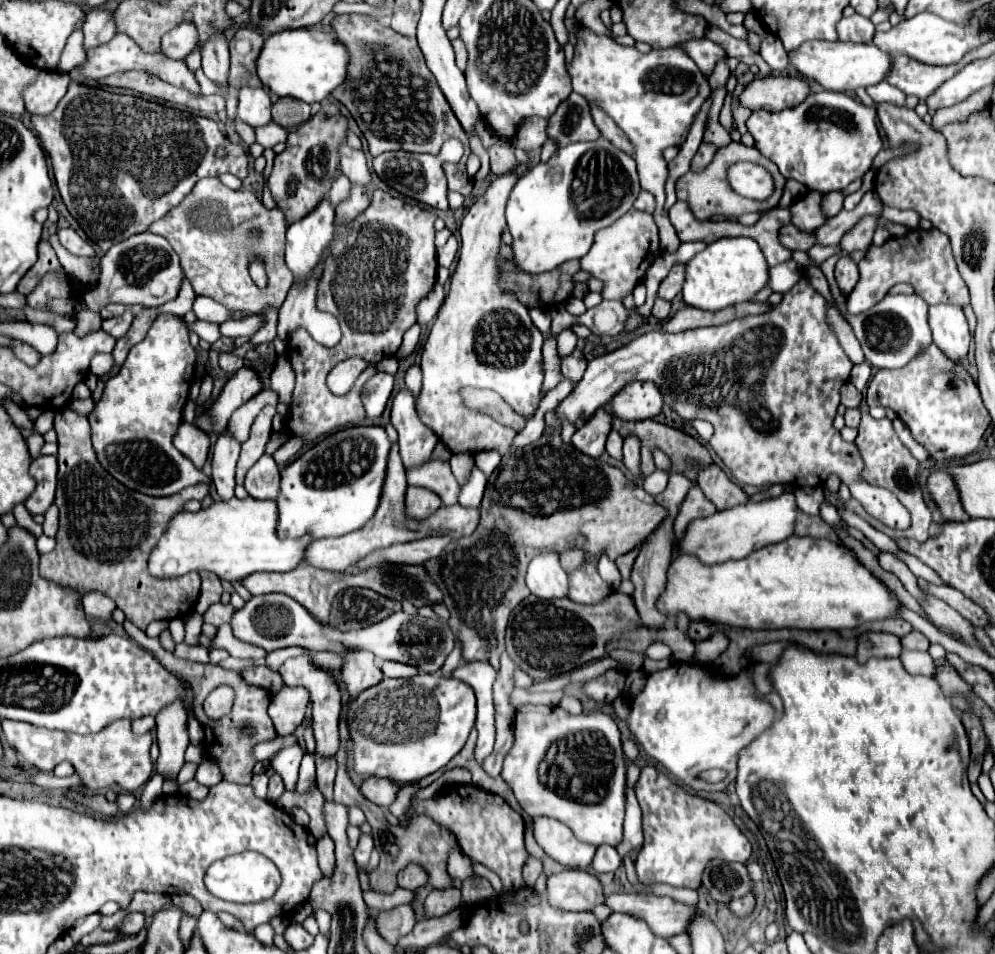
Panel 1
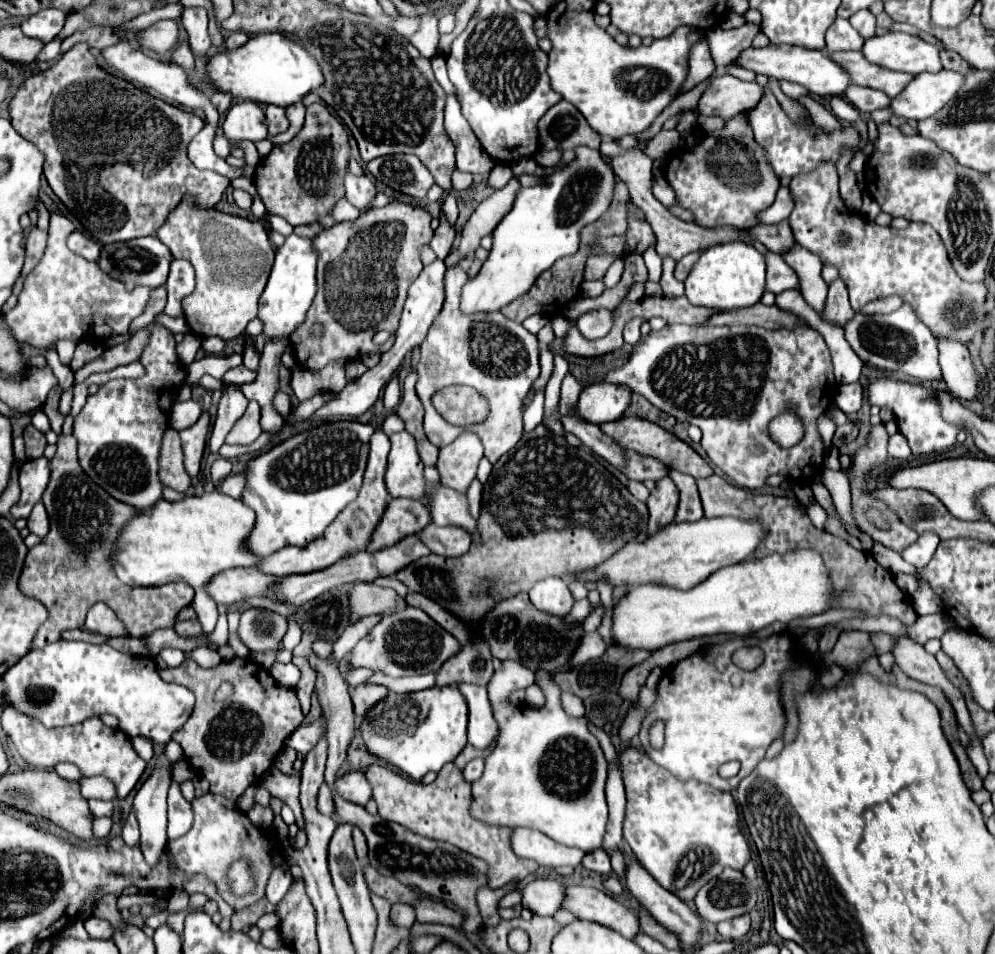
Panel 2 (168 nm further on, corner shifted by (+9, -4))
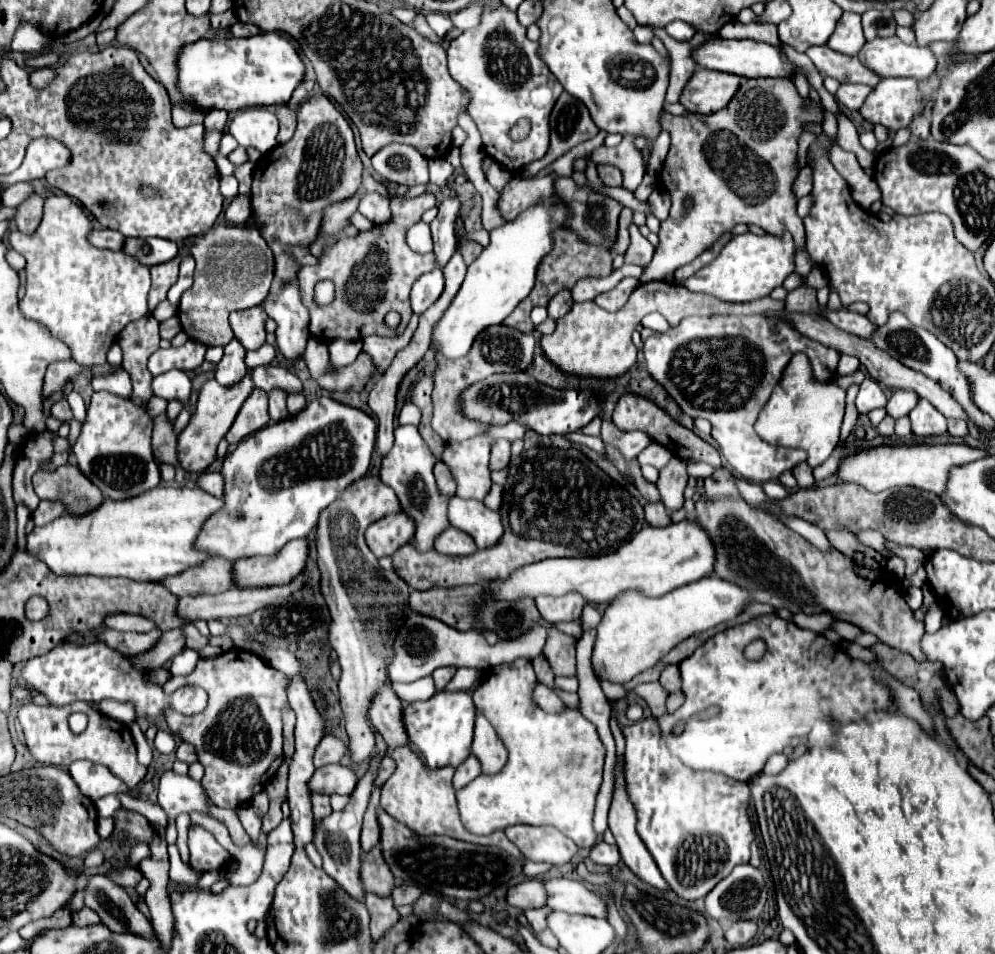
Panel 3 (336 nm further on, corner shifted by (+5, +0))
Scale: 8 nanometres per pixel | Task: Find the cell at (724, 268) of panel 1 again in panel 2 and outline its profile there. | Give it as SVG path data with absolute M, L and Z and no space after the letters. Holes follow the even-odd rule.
M727 242L709 248L695 262L685 280L685 296L695 306L711 310L733 310L753 306L765 292L765 258L749 244Z

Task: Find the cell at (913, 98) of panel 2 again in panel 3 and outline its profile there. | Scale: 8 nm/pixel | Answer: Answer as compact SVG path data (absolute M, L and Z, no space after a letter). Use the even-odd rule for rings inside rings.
M887 78L871 90L871 96L859 110L869 124L881 124L889 130L907 128L921 110L921 92L915 78Z

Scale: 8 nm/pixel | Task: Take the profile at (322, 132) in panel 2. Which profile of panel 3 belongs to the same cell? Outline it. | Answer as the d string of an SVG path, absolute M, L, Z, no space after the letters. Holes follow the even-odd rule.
M313 94L309 96L297 112L297 130L293 138L285 144L277 144L271 152L263 154L253 170L253 186L251 186L251 214L255 220L255 226L259 226L259 234L263 240L269 244L269 248L275 254L275 278L277 284L283 284L283 280L291 280L291 276L297 276L299 272L299 262L291 252L287 252L289 246L311 246L315 242L315 234L321 224L321 214L323 208L345 200L353 196L359 186L361 186L361 174L363 174L363 164L357 156L355 140L353 140L353 130L347 124L347 120L341 116L341 112L333 106L333 102L325 94Z

